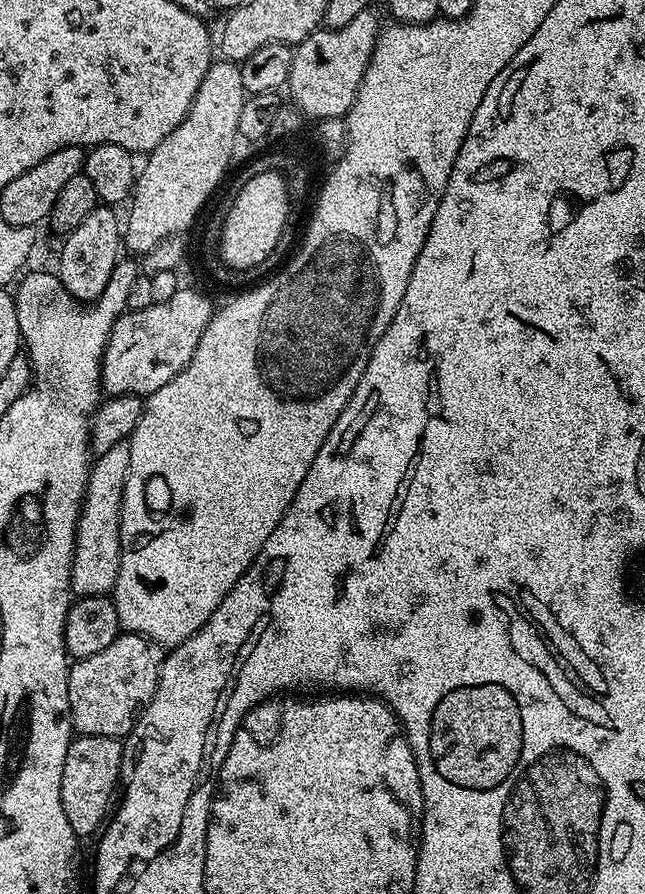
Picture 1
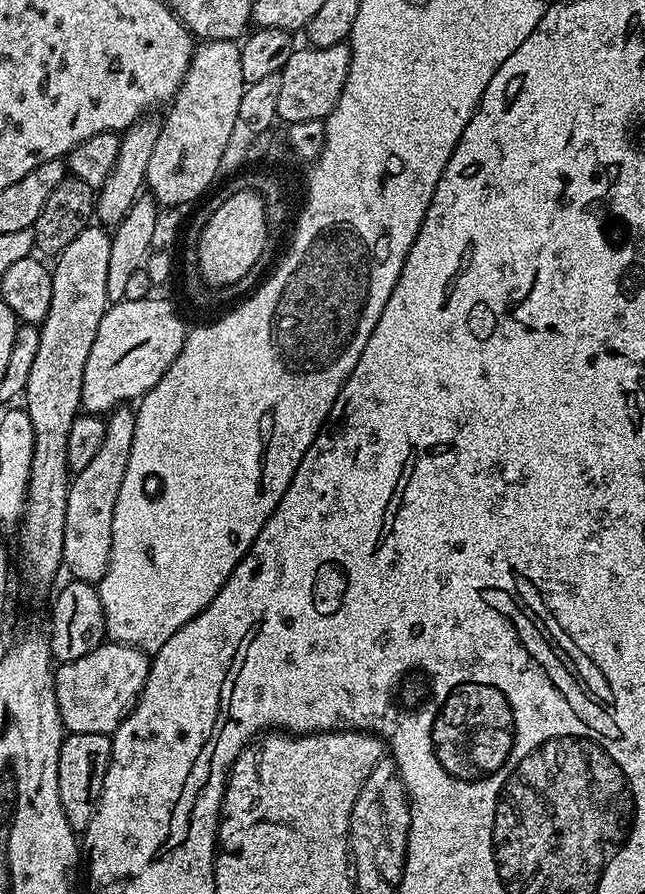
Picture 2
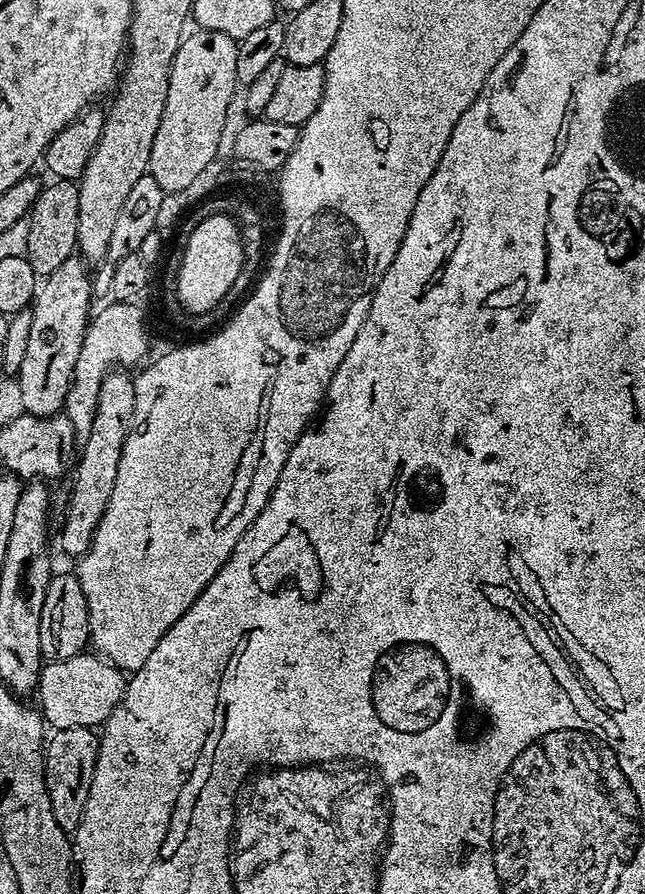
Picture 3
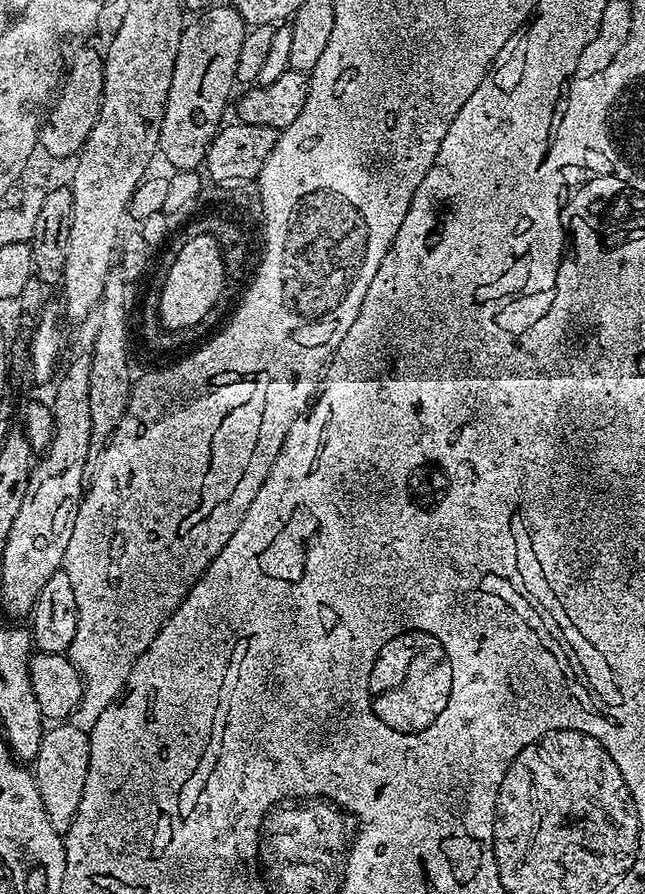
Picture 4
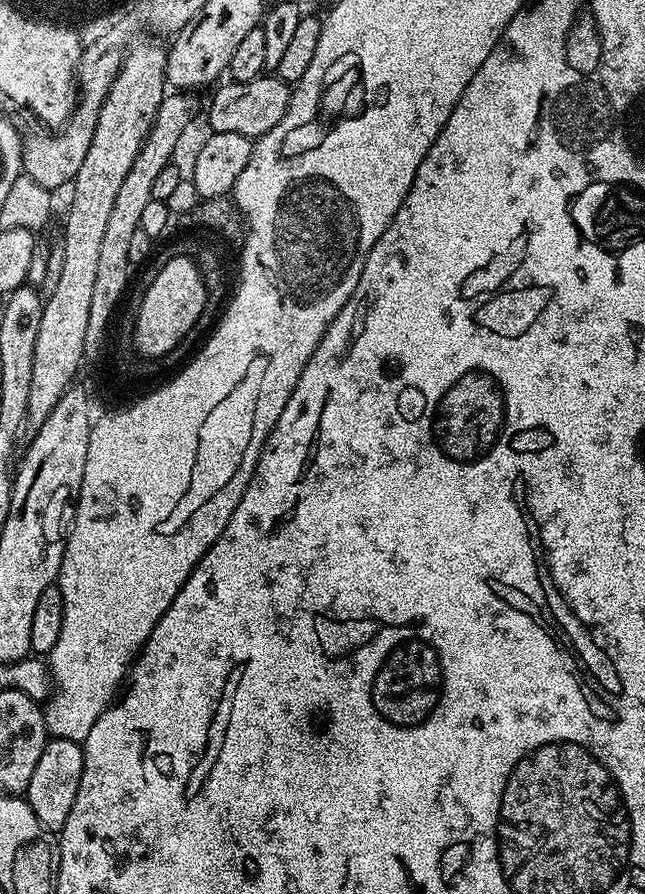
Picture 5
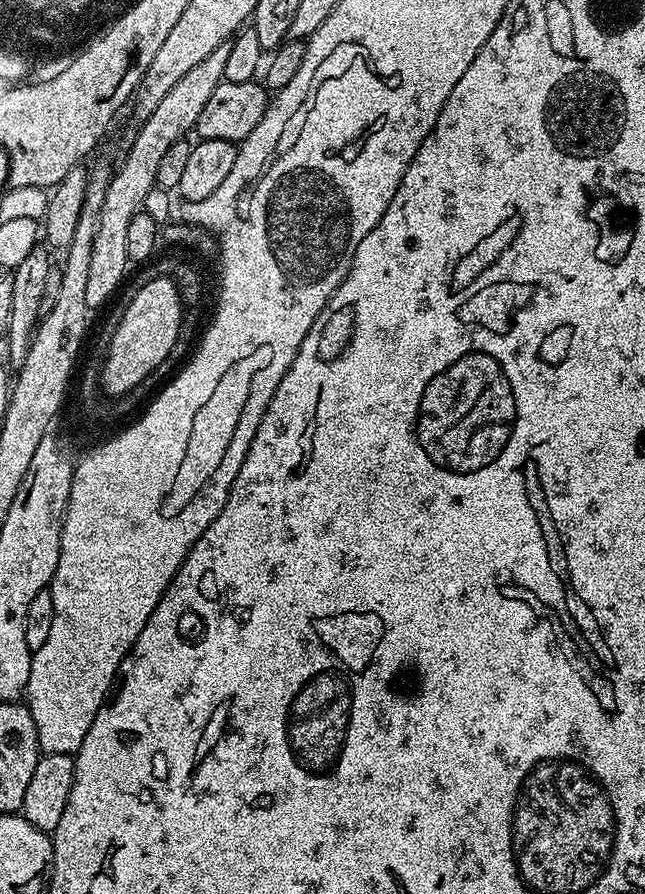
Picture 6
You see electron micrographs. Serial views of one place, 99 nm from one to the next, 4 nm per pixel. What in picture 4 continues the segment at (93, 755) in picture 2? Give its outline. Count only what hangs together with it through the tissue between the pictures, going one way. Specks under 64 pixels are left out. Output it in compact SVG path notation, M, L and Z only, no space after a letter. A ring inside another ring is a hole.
M71 722L53 723L45 731L42 746L38 746L34 775L38 798L42 798L46 818L50 818L50 826L54 826L56 832L68 832L78 814L78 802L82 802L82 789L86 787L86 770L90 770L88 733L78 730Z

